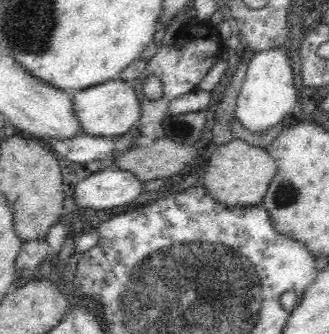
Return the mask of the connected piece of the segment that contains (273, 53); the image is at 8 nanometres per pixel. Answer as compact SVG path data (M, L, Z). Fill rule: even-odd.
M284 46L263 48L263 50L249 53L251 57L248 61L245 80L237 96L235 118L247 128L247 131L261 133L279 124L291 112L298 102L297 90L291 56Z

